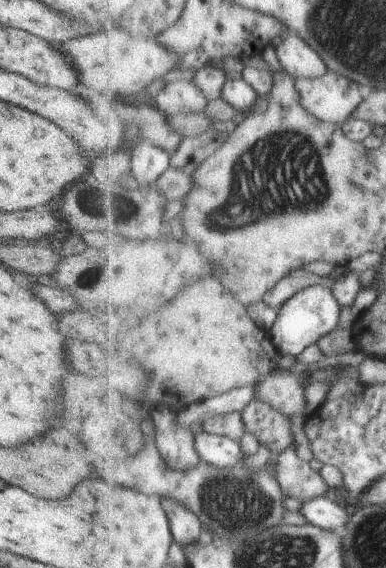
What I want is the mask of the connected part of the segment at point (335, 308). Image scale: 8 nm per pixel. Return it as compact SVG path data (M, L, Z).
M310 285L302 291L298 291L296 295L292 296L292 299L280 307L276 323L270 334L272 343L282 353L298 357L300 353L304 353L304 349L318 343L320 337L324 338L324 335L337 329L340 324L340 315L342 315L342 308L331 288Z

